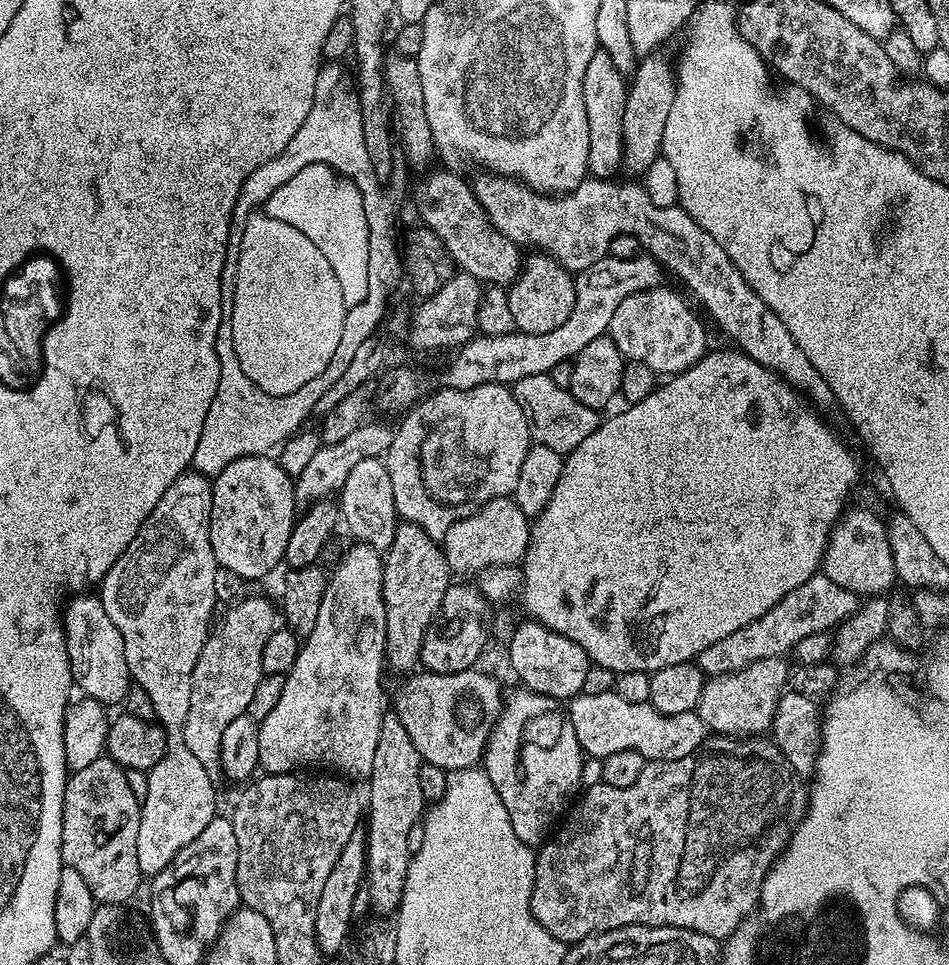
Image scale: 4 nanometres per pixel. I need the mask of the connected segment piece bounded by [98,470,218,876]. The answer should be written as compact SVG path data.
M195 470L182 473L170 486L170 490L162 494L158 506L154 506L150 518L146 518L140 527L134 542L126 546L98 588L102 606L106 614L110 614L110 622L114 622L114 626L118 626L118 634L122 634L128 675L135 687L150 694L156 720L167 738L166 754L147 772L148 790L140 806L138 866L144 876L155 876L172 864L177 853L202 834L202 830L218 814L215 779L202 766L202 762L194 757L185 742L186 714L190 714L194 666L198 662L198 654L202 654L202 646L208 641L210 625L213 623L212 611L216 608L218 565L210 546L212 485L213 481L209 477L202 476Z

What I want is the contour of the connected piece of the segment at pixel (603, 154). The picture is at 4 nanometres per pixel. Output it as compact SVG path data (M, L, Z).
M597 50L594 58L586 66L586 78L582 80L582 98L586 106L586 127L590 130L590 150L588 151L588 170L596 178L615 177L616 171L621 171L624 163L624 139L622 138L622 116L626 110L626 98L629 85L625 73L610 62L610 54Z

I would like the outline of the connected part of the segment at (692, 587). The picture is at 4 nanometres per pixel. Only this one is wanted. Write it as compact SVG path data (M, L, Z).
M709 350L705 352L704 357L699 362L687 368L685 372L677 372L671 378L665 379L668 381L665 384L663 381L644 401L625 407L625 412L620 412L617 416L610 417L609 420L607 417L601 423L600 428L594 430L588 438L578 444L573 452L566 456L564 469L558 478L558 486L554 486L554 494L550 498L550 502L546 502L546 506L540 511L539 516L535 517L534 531L531 533L528 548L525 550L522 559L523 587L518 593L519 602L524 603L525 610L532 615L529 617L535 623L544 624L550 630L578 642L578 646L582 646L582 650L586 650L589 661L593 665L605 667L606 670L610 670L615 674L628 671L642 671L651 674L662 670L666 666L695 661L700 652L706 650L706 646L714 646L714 642L722 642L722 638L734 634L734 630L742 630L742 626L762 618L762 614L766 614L775 604L782 602L782 598L786 598L786 594L790 594L790 590L802 586L802 582L806 582L812 576L817 575L822 568L824 552L828 549L828 535L832 533L836 521L840 519L845 511L846 505L844 503L848 500L848 491L860 480L860 464L856 461L855 454L832 433L830 425L823 424L820 421L820 416L816 413L819 411L796 389L791 388L777 372L766 370L766 366L754 362L745 352L731 351L715 352L715 350Z

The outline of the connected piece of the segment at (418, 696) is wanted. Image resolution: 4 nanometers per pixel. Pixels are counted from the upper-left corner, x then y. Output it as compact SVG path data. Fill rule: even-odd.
M425 671L424 676L412 674L405 679L409 680L396 696L394 711L402 726L406 726L406 734L410 734L410 742L414 742L423 763L438 766L447 773L475 768L481 763L489 726L500 719L502 692L500 696L500 684L494 677L480 671L454 674Z

